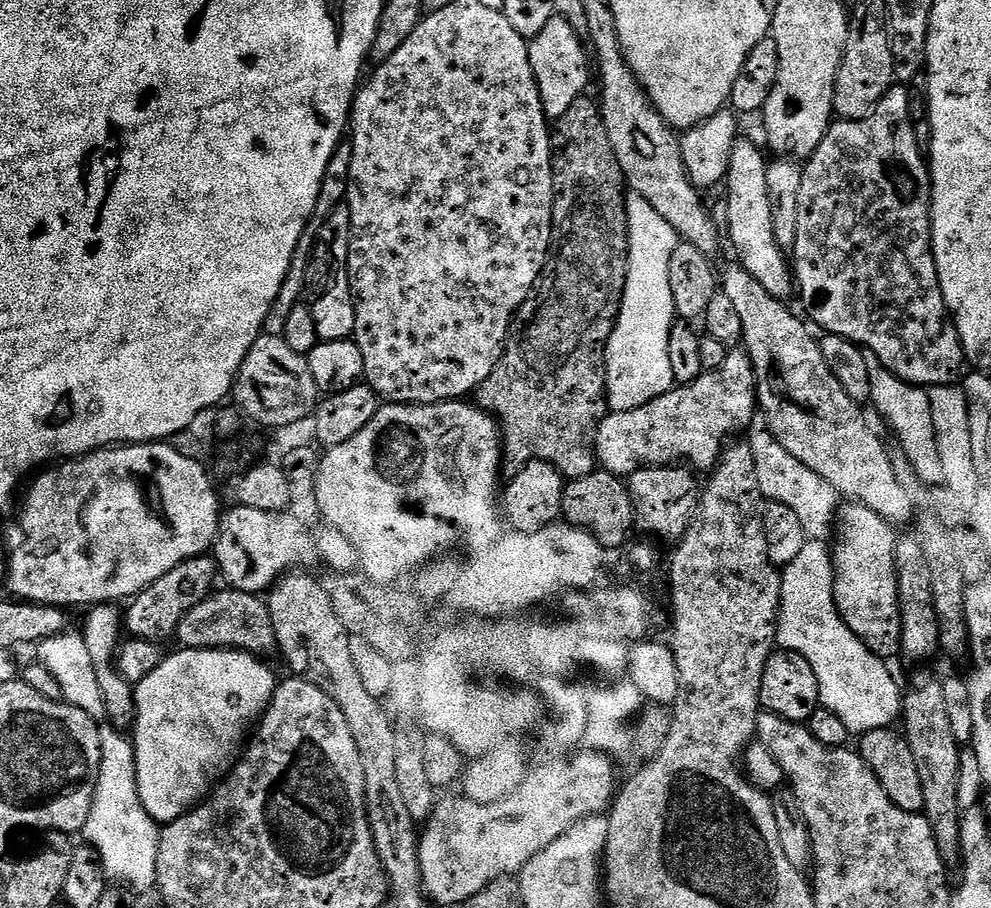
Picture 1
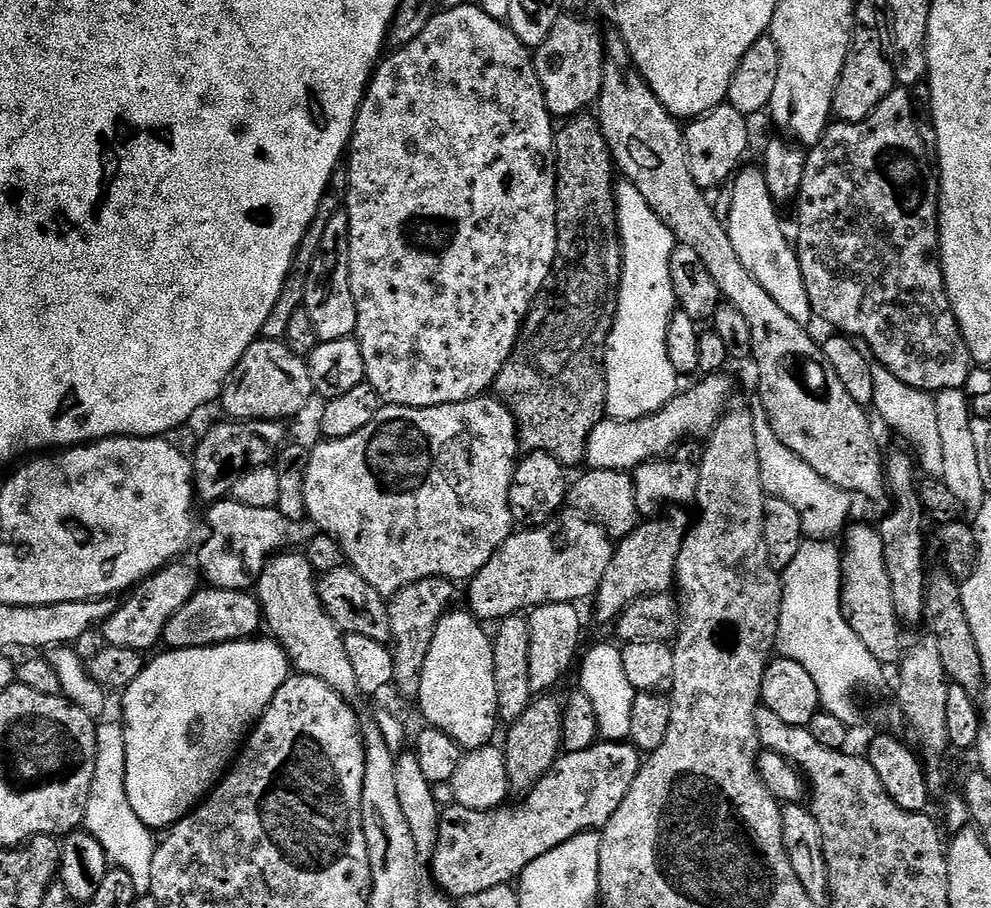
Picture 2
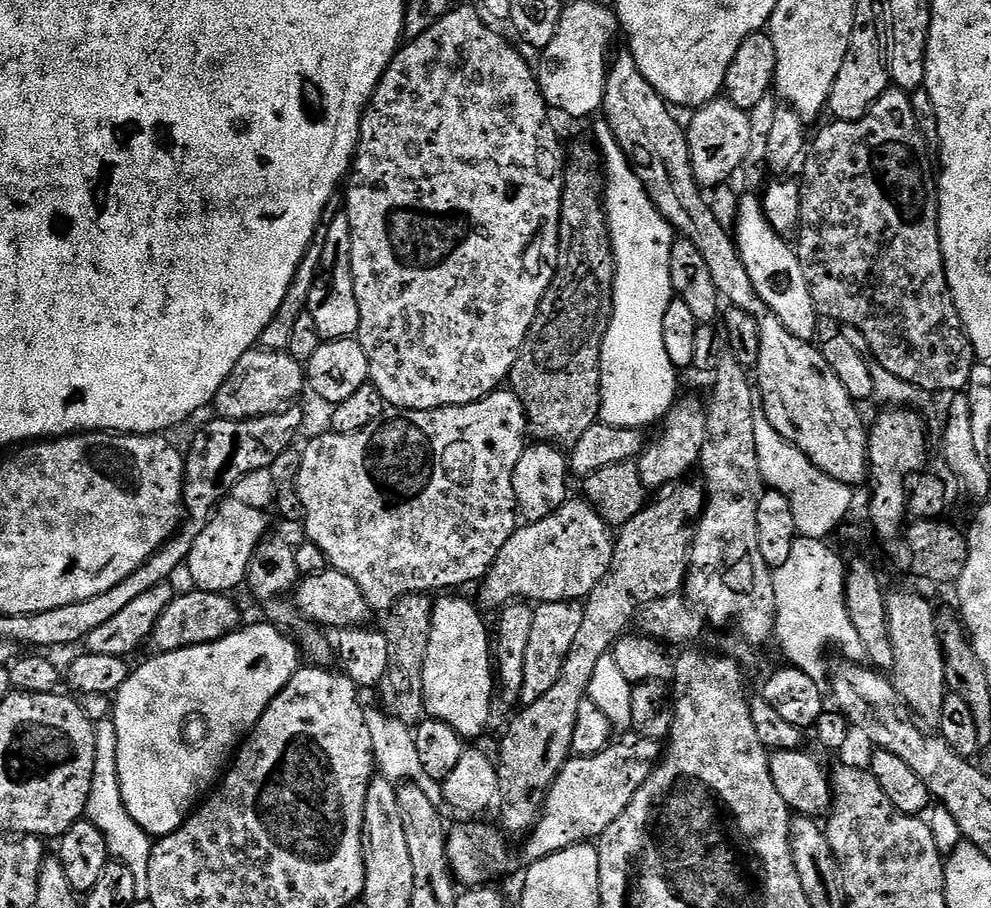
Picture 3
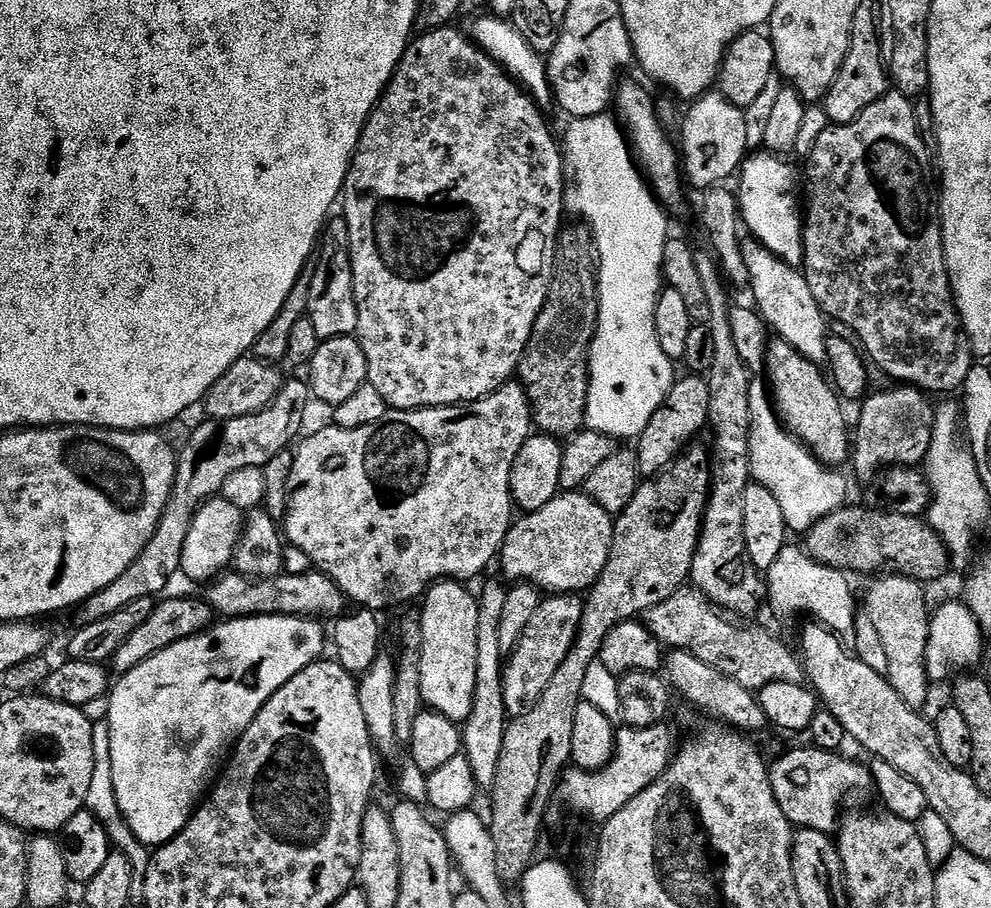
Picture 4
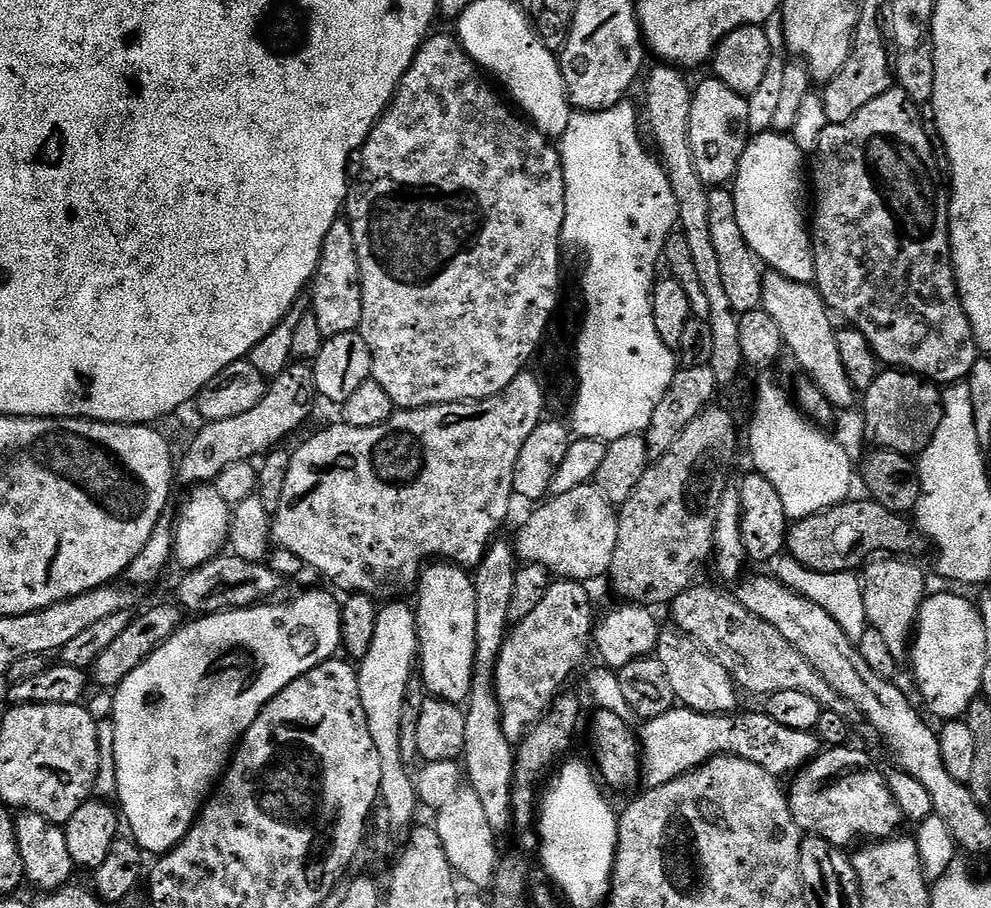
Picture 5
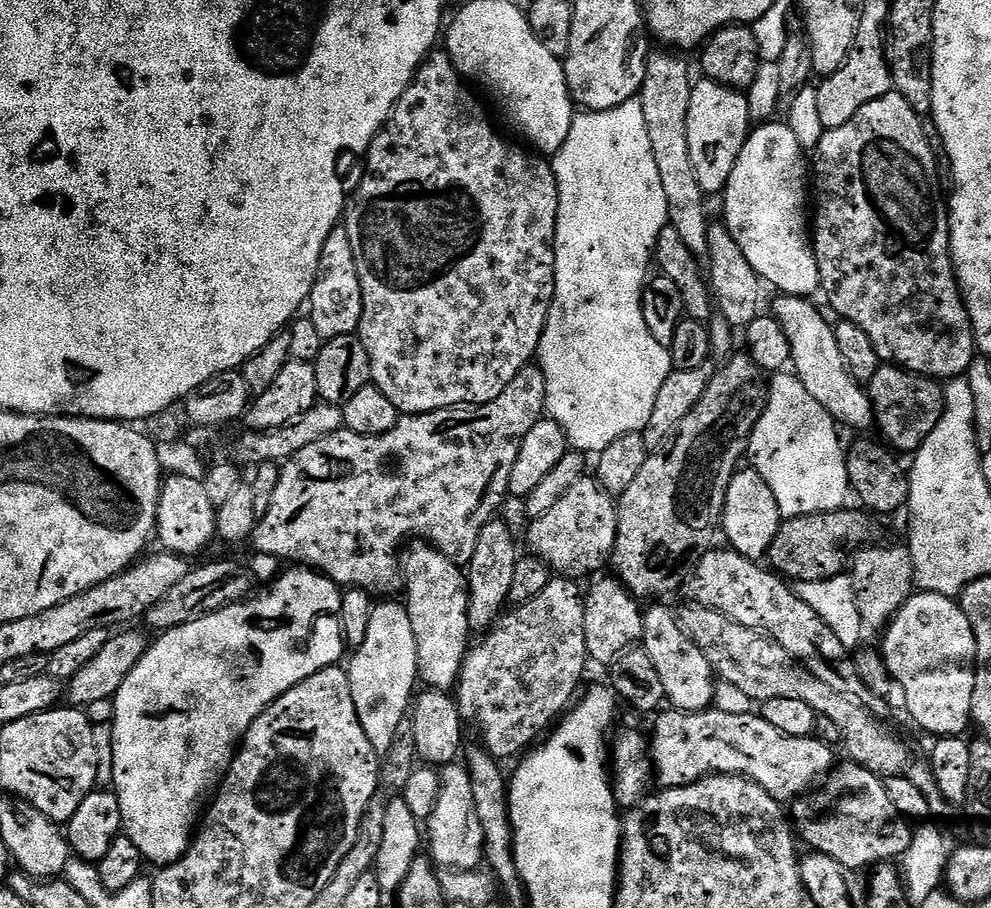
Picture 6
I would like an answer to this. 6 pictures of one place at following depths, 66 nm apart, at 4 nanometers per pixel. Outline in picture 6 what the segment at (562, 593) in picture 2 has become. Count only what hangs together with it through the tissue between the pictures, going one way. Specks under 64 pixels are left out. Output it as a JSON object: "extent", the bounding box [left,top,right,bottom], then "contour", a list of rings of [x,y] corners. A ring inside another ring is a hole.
{"extent":[528,478,618,578],"contour":[[[595,478],[574,482],[551,510],[546,510],[528,528],[528,544],[533,553],[545,560],[553,573],[564,578],[581,578],[596,572],[612,559],[618,522],[617,501]]]}

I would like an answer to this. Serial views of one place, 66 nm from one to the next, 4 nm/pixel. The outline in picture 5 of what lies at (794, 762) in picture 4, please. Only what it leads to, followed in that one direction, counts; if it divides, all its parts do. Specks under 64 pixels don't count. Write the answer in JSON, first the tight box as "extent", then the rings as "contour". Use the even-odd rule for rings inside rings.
{"extent":[786,747,902,850],"contour":[[[852,747],[821,751],[791,777],[792,785],[786,788],[788,809],[801,833],[816,836],[839,850],[851,849],[861,842],[890,840],[902,825],[885,773],[872,768],[867,754]]]}

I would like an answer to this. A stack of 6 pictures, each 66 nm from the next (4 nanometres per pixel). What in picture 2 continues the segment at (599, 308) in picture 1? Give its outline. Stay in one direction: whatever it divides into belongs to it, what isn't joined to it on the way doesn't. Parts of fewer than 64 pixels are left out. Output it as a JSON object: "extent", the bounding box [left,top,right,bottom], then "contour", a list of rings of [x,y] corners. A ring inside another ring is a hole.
{"extent":[494,114,624,470],"contour":[[[577,114],[565,119],[561,124],[564,125],[561,128],[559,125],[556,132],[556,229],[558,230],[558,242],[556,243],[556,261],[552,267],[554,282],[547,285],[546,294],[537,296],[536,301],[532,303],[532,308],[528,312],[524,324],[520,327],[520,337],[516,340],[514,350],[498,374],[494,392],[499,400],[512,411],[521,445],[528,452],[550,454],[558,463],[564,465],[565,469],[572,470],[575,464],[583,465],[585,463],[590,434],[594,430],[594,426],[598,426],[606,416],[608,403],[606,402],[606,378],[604,377],[604,350],[608,343],[608,335],[612,333],[614,318],[616,317],[616,303],[620,297],[620,276],[624,272],[624,251],[620,245],[620,227],[616,221],[617,181],[612,180],[614,161],[612,151],[609,150],[606,138],[600,129],[600,121],[592,114]]]}

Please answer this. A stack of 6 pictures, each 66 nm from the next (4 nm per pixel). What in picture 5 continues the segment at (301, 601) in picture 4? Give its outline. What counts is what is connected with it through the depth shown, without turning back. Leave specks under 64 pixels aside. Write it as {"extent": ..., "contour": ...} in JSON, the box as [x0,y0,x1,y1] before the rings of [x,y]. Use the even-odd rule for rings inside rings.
{"extent":[174,554,282,618],"contour":[[[231,554],[215,556],[185,576],[188,577],[176,588],[174,600],[185,613],[193,612],[191,615],[196,618],[232,612],[236,608],[253,608],[255,604],[271,601],[282,584],[282,577],[271,572],[267,563],[246,562]]]}

